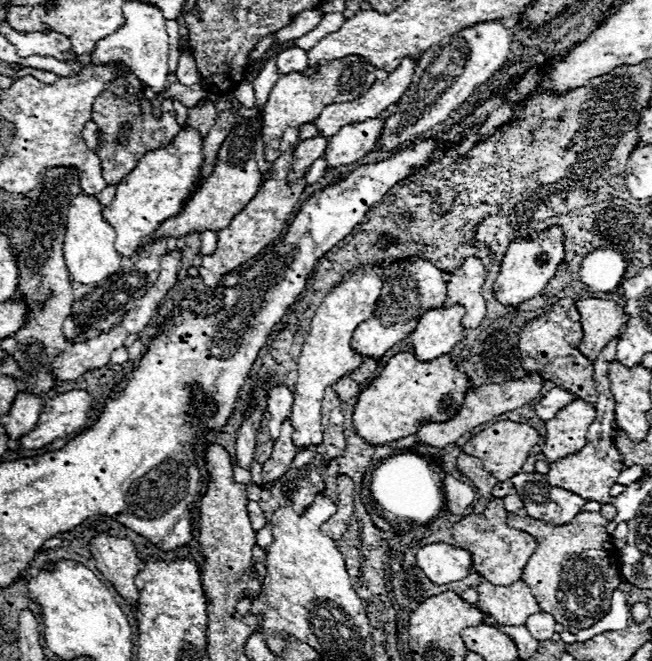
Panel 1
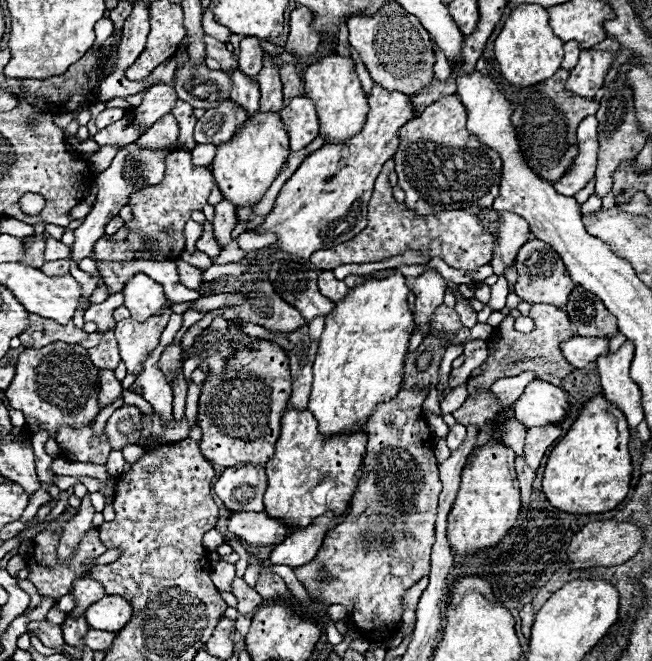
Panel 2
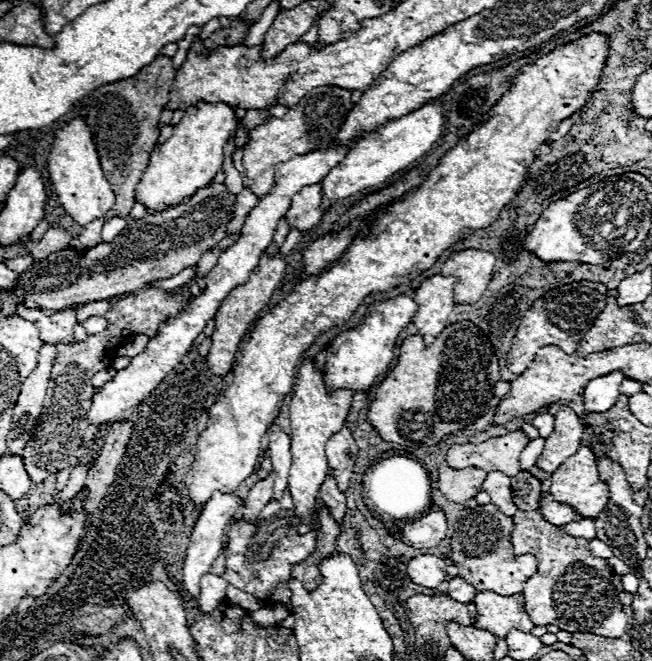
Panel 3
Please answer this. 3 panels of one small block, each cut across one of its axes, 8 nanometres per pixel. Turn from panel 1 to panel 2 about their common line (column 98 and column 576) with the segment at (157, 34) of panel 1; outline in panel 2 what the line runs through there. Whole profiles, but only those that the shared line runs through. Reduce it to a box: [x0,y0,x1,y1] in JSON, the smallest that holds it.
[562,40,580,70]

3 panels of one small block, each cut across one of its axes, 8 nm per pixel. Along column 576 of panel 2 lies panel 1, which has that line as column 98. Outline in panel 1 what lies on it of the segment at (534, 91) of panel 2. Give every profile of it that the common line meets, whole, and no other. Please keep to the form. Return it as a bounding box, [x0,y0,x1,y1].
[92,72,180,184]

